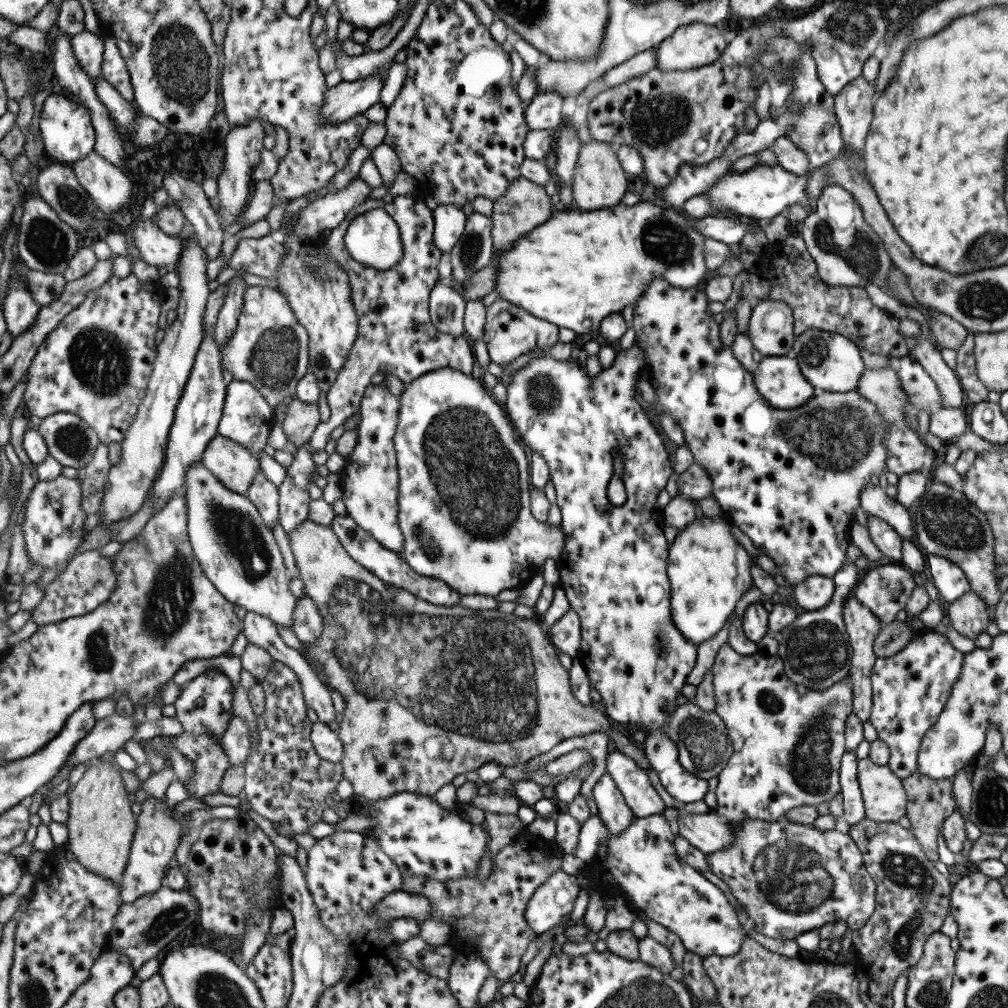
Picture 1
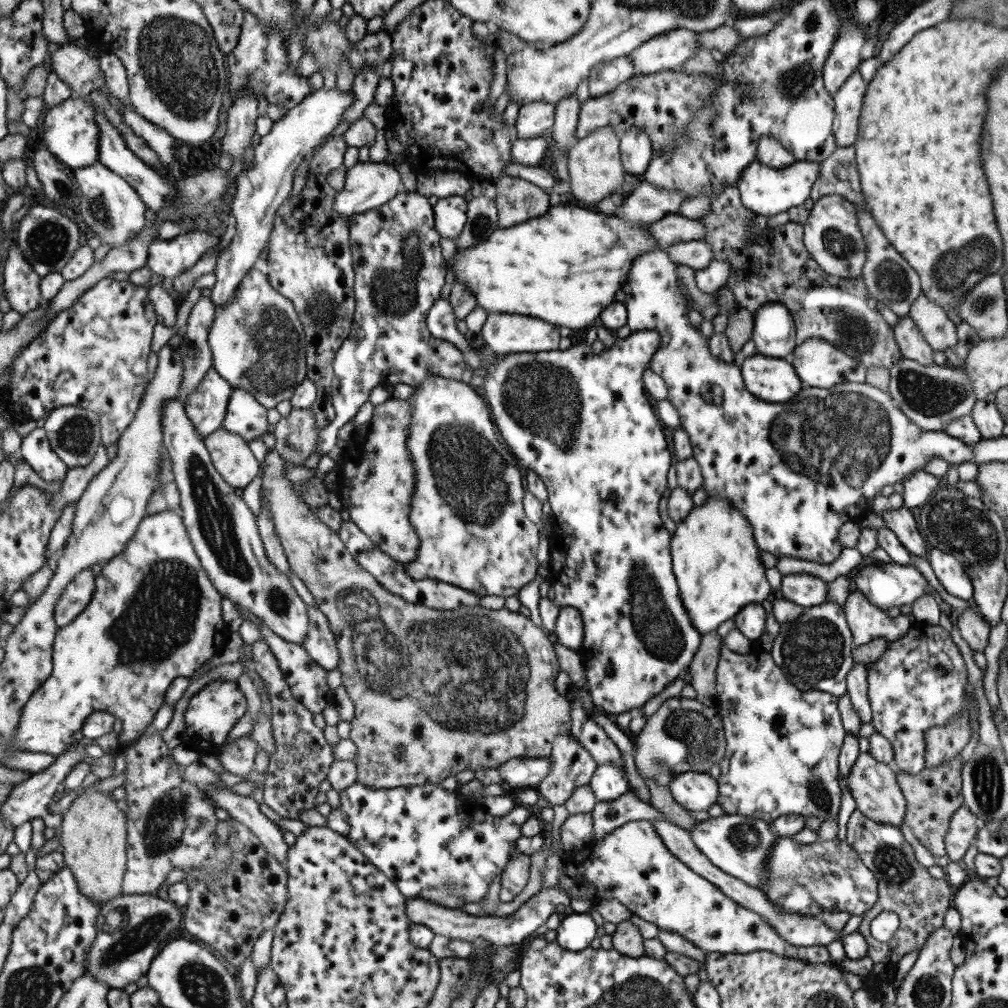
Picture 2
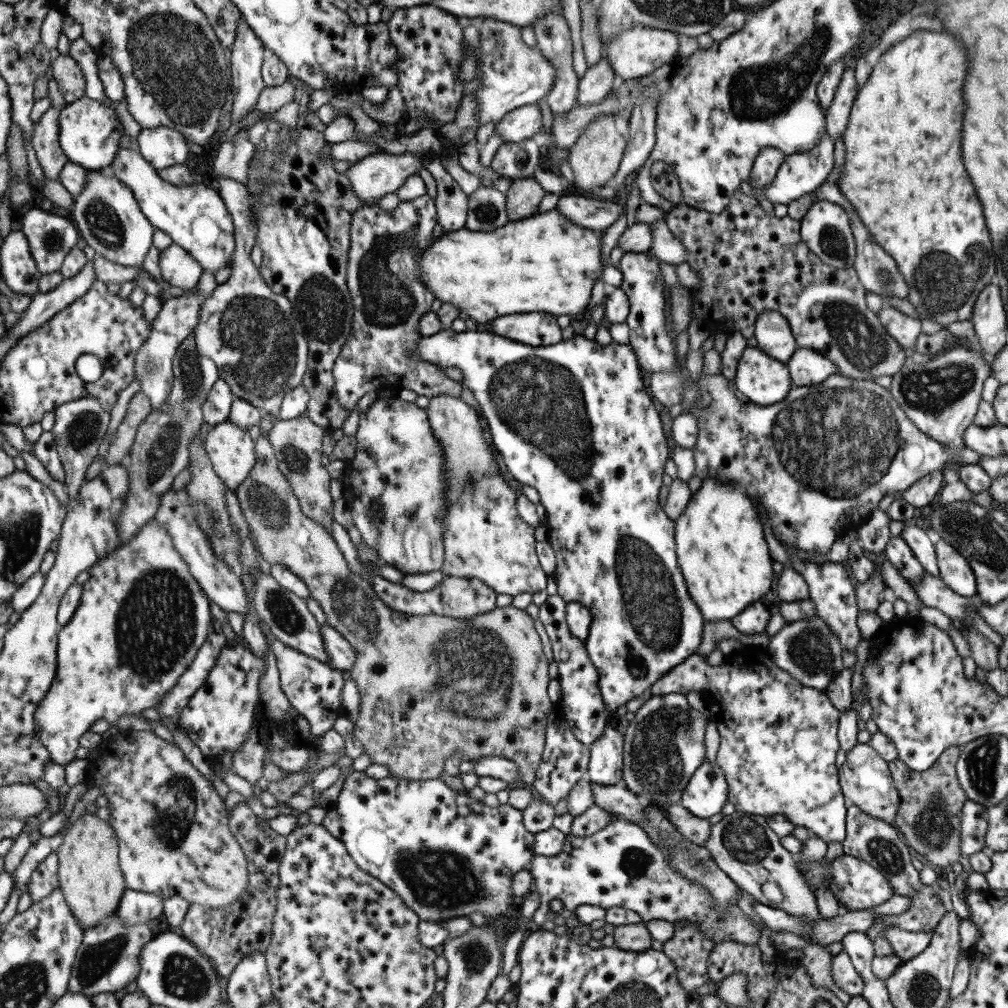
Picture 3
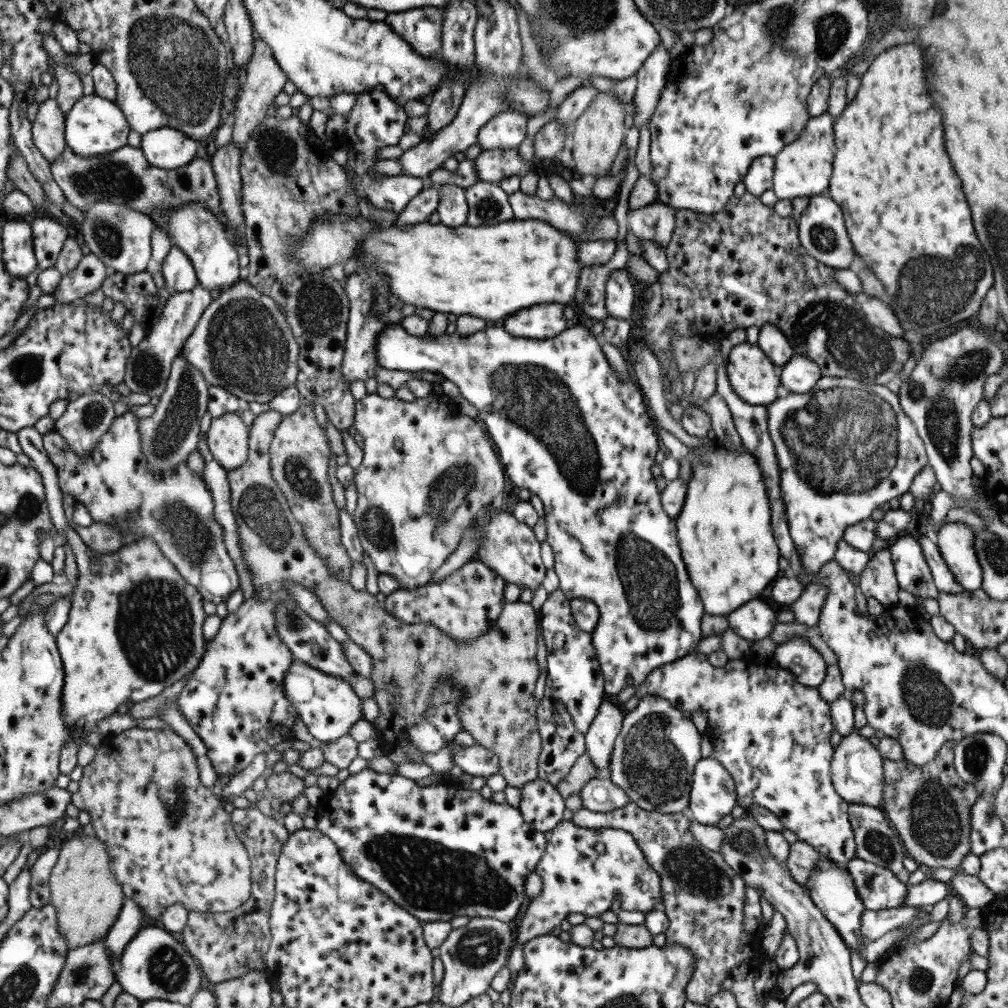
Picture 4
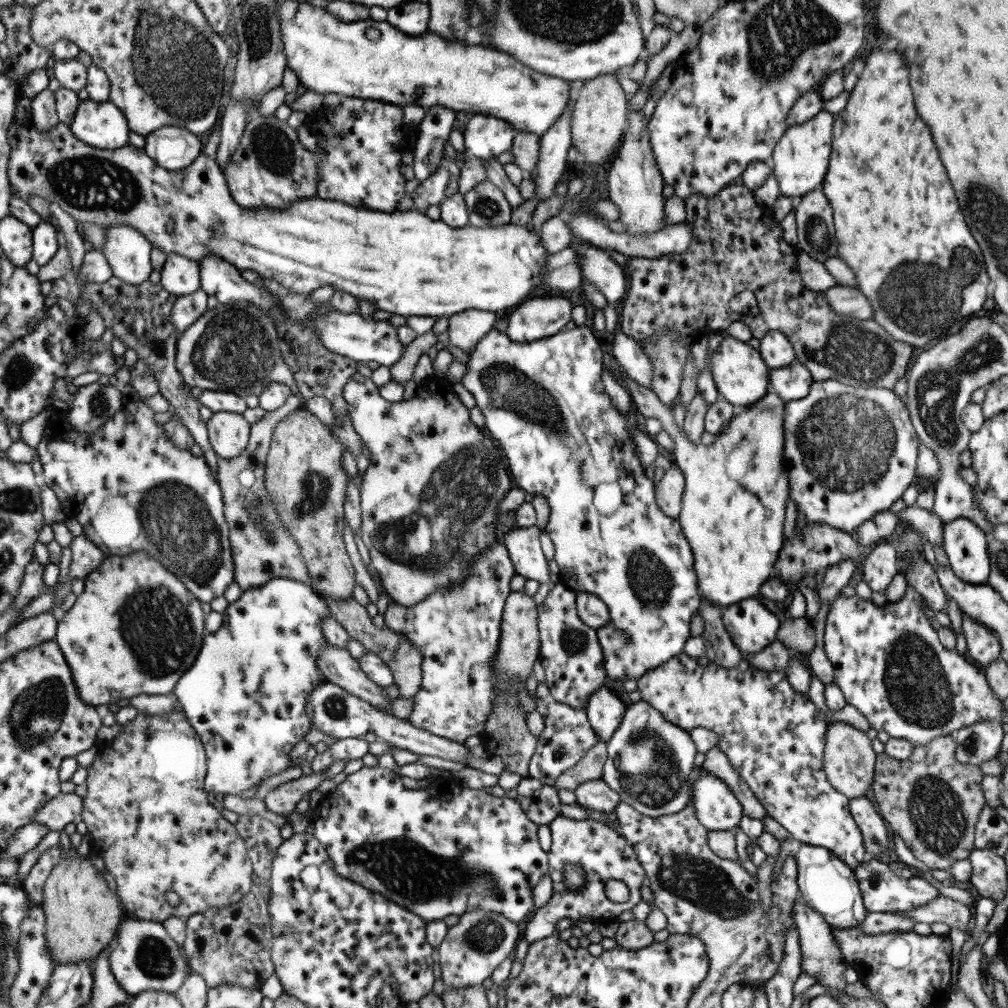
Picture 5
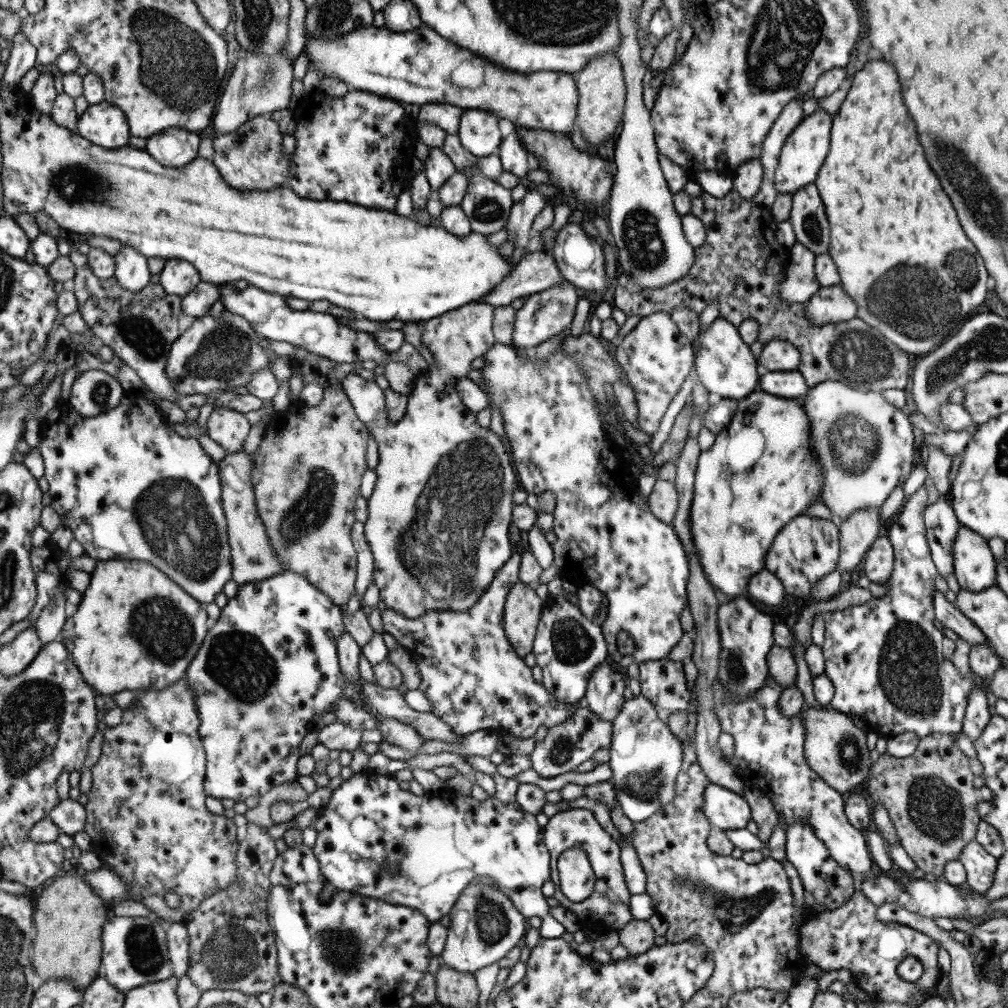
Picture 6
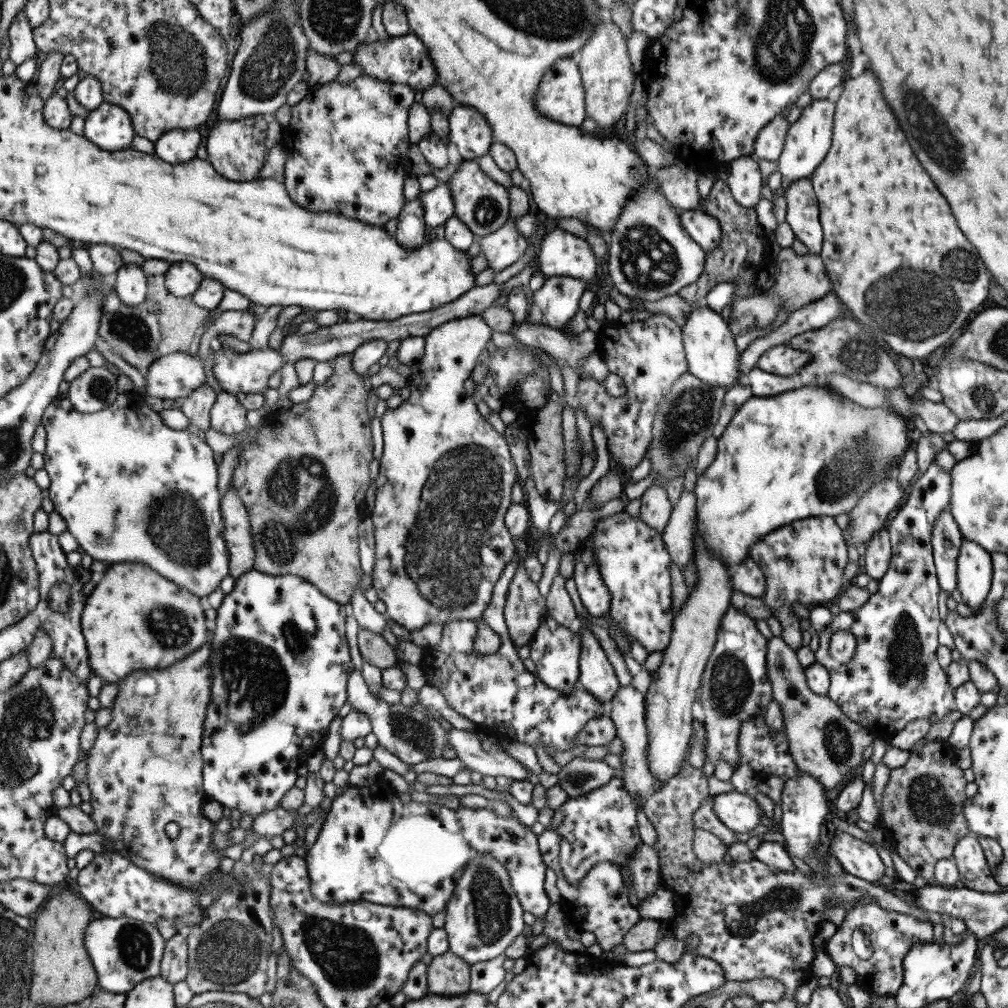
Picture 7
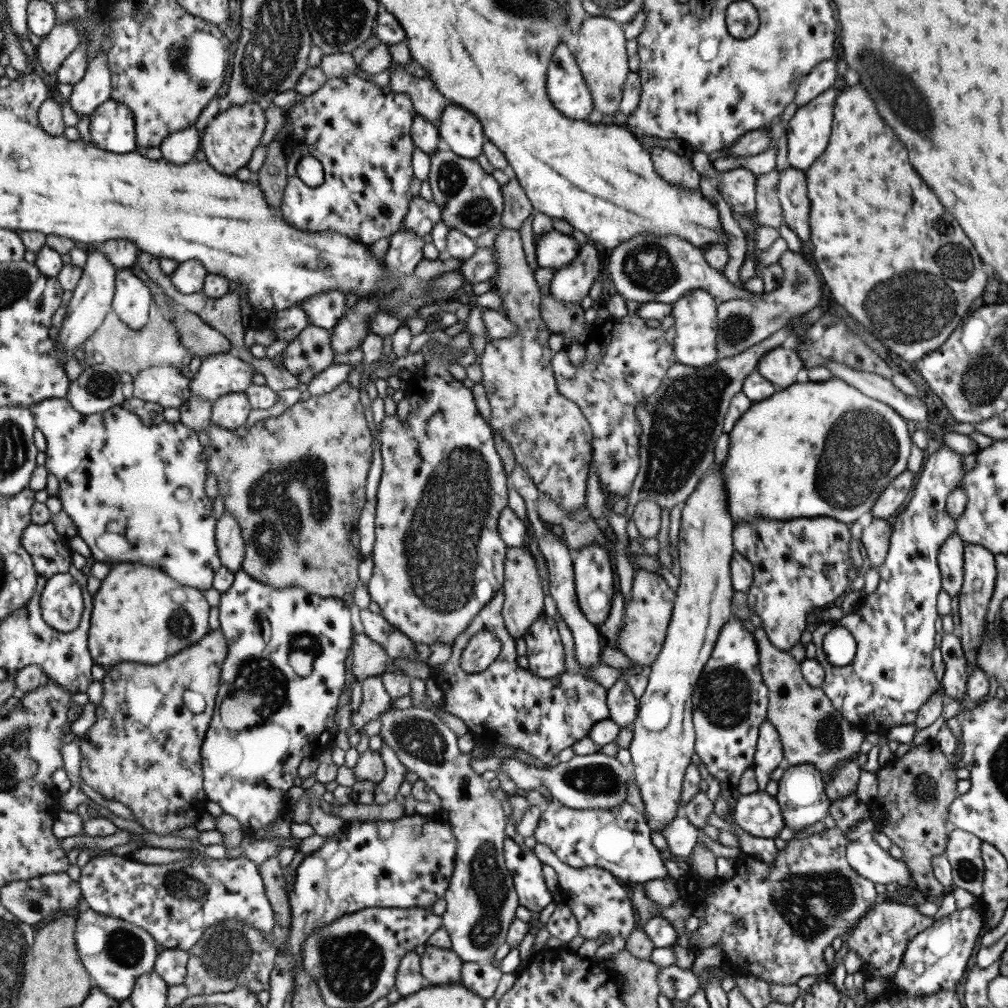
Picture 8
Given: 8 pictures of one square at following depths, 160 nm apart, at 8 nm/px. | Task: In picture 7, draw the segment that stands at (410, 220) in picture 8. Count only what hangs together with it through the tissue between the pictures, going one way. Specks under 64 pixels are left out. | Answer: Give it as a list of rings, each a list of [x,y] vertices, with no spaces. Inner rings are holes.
[[[438,182],[436,187],[418,195],[423,213],[424,224],[441,226],[453,212],[453,201],[447,182]]]

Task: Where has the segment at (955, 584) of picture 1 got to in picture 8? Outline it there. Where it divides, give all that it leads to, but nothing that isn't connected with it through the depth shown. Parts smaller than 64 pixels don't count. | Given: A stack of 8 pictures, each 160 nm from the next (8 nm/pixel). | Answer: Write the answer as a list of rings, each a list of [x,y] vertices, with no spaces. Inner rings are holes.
[[[964,545],[962,552],[962,585],[957,595],[959,616],[959,639],[964,660],[966,660],[967,675],[976,666],[975,653],[981,645],[984,632],[985,615],[988,602],[992,597],[996,568],[994,554],[979,545]]]

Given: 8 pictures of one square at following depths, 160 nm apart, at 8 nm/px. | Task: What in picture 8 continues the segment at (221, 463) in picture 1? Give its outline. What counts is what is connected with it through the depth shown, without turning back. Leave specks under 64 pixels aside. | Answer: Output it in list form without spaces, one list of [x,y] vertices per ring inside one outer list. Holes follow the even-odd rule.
[[[225,394],[212,403],[210,422],[218,427],[239,428],[241,424],[245,424],[247,412],[249,404],[245,394]]]

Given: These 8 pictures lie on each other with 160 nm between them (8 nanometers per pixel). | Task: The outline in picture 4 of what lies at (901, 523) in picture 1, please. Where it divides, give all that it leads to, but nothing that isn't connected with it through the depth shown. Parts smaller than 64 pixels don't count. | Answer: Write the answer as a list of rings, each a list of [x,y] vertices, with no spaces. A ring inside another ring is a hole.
[[[926,535],[917,536],[917,540],[938,592],[948,592],[949,594],[964,592],[965,590],[954,579],[948,566],[943,562],[937,545],[931,542]]]

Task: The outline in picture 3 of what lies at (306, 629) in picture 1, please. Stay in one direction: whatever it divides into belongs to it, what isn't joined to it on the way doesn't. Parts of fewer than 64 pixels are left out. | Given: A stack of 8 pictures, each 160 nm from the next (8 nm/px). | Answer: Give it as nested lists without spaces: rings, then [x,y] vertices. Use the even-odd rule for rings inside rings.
[[[321,625],[319,626],[320,635],[323,639],[323,650],[325,650],[325,656],[327,656],[328,660],[326,660],[325,664],[335,670],[345,671],[350,670],[355,662],[355,652],[353,652],[353,648],[347,643],[345,640],[334,628],[331,628],[329,625]]]

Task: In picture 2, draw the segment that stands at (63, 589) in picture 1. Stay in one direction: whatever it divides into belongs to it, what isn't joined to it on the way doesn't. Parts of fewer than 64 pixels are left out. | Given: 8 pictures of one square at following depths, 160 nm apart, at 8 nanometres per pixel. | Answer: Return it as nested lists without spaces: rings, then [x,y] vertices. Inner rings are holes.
[[[87,569],[69,583],[56,606],[56,621],[60,627],[71,624],[88,608],[96,594],[96,578],[93,570]]]

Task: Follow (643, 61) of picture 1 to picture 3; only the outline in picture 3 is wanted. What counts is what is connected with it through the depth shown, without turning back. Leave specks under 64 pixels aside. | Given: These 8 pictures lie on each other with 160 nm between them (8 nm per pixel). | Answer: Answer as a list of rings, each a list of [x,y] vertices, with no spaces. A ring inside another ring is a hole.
[[[601,55],[597,63],[585,69],[578,81],[576,105],[587,106],[601,102],[606,97],[609,86],[617,82],[613,69],[604,55]]]

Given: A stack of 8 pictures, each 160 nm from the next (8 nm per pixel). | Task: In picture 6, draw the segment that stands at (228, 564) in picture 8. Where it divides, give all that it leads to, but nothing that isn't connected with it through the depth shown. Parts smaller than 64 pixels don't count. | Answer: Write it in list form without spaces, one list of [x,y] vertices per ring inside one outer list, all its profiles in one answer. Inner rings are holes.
[[[244,452],[226,454],[218,463],[221,478],[225,478],[225,514],[229,514],[229,542],[233,582],[238,585],[269,578],[285,571],[267,542],[265,527],[257,515],[255,498],[249,475],[252,471],[252,454]]]

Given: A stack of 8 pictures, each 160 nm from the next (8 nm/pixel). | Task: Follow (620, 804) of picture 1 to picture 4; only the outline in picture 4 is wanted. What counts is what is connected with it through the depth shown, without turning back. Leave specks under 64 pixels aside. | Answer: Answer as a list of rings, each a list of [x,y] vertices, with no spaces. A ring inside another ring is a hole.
[[[605,697],[584,734],[585,753],[602,776],[607,774],[611,749],[623,717],[624,713]]]

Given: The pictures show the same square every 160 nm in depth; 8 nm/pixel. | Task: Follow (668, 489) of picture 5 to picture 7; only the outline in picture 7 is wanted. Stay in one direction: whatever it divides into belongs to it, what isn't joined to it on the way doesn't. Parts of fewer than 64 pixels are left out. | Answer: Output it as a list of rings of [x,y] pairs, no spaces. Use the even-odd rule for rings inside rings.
[[[652,485],[639,497],[639,519],[661,533],[669,519],[672,507],[663,486]]]

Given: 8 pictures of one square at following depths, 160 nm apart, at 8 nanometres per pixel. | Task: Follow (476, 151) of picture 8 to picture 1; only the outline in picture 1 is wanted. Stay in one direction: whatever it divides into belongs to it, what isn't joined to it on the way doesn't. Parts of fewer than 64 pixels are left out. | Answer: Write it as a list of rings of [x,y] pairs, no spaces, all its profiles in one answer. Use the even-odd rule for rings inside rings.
[[[537,92],[524,107],[524,121],[529,131],[558,129],[565,118],[561,115],[562,97],[556,92]]]

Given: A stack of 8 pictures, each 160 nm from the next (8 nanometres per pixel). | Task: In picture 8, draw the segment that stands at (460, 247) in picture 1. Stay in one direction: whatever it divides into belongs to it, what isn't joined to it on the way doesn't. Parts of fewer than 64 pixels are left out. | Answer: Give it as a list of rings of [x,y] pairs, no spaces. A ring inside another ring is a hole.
[[[440,145],[435,152],[429,154],[430,170],[427,182],[432,194],[432,202],[440,208],[440,220],[450,229],[461,231],[465,236],[476,239],[479,234],[497,228],[503,210],[503,199],[500,185],[495,182],[490,174],[486,174],[475,159],[468,159],[455,154],[453,151]]]

